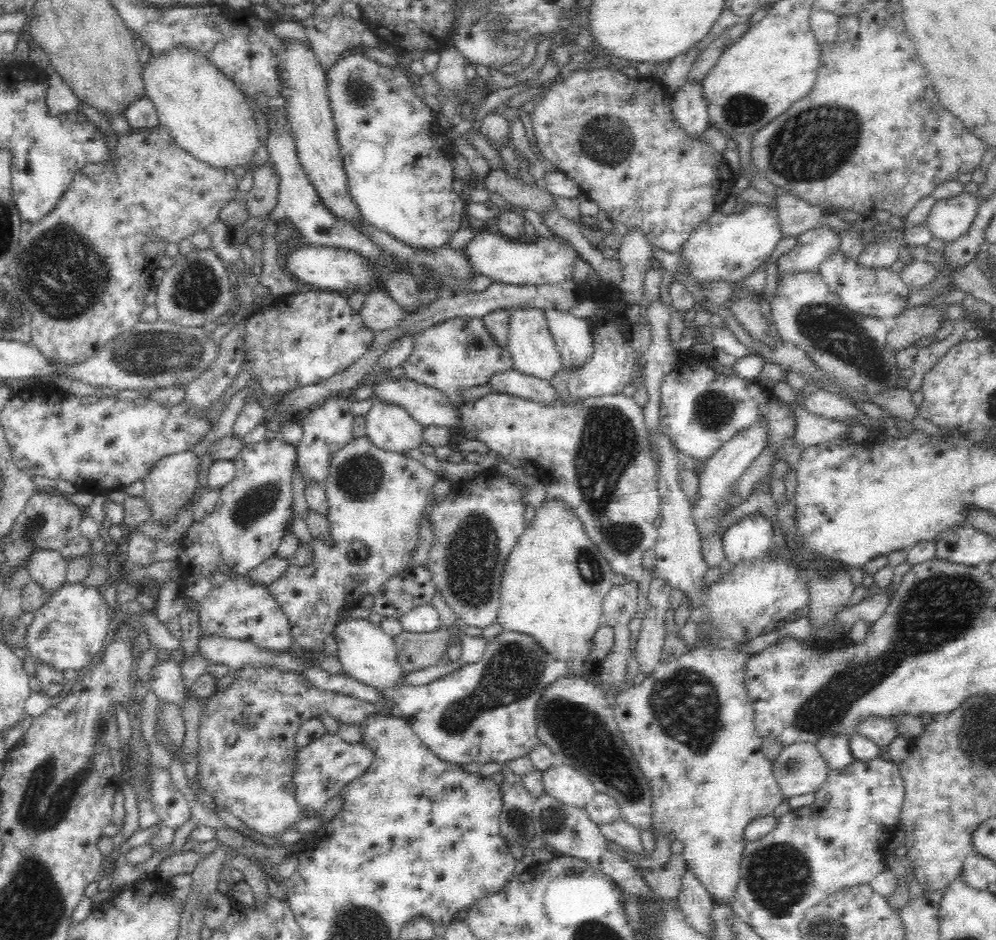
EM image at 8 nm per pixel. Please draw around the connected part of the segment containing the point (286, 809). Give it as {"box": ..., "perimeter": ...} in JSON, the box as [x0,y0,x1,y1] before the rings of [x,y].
{"box":[197,666,376,838],"perimeter":[[[243,666],[230,685],[212,693],[200,718],[199,750],[202,760],[197,771],[200,785],[206,787],[206,793],[214,799],[216,805],[229,810],[246,824],[247,830],[278,838],[304,817],[295,800],[292,777],[298,750],[295,734],[303,722],[316,718],[322,712],[326,712],[340,724],[362,726],[362,721],[375,715],[376,709],[374,703],[342,693],[322,691],[298,671],[286,672],[278,667]]]}

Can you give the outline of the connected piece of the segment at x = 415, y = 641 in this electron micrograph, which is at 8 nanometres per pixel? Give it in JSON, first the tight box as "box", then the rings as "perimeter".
{"box":[392,624,464,672],"perimeter":[[[440,624],[432,632],[402,631],[392,637],[397,650],[398,664],[404,672],[416,672],[440,663],[446,654],[449,644],[460,641],[464,632],[463,624],[444,626]]]}

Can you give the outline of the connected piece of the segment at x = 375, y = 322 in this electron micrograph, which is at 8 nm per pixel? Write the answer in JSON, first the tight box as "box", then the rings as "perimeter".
{"box":[357,288,406,332],"perimeter":[[[375,288],[366,292],[366,300],[360,302],[357,313],[363,324],[372,332],[396,328],[405,319],[406,313],[384,289]]]}

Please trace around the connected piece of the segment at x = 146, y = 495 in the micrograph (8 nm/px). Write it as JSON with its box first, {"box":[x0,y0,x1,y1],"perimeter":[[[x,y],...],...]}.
{"box":[141,451,200,523],"perimeter":[[[184,451],[178,454],[171,454],[158,460],[153,464],[150,472],[143,478],[144,489],[141,497],[151,508],[151,519],[154,523],[168,523],[176,516],[180,506],[190,502],[196,487],[200,486],[196,481],[200,461],[196,459],[194,451]]]}

